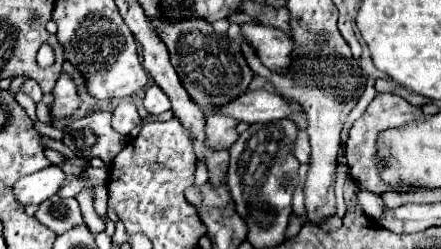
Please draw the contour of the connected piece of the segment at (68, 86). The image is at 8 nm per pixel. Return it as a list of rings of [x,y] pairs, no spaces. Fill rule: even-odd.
[[[61,72],[59,78],[57,78],[57,84],[53,88],[53,104],[51,104],[51,110],[49,110],[49,120],[51,124],[55,120],[63,120],[63,118],[69,118],[81,104],[81,98],[79,98],[79,92],[77,92],[77,84],[75,80],[67,74],[67,72]]]

